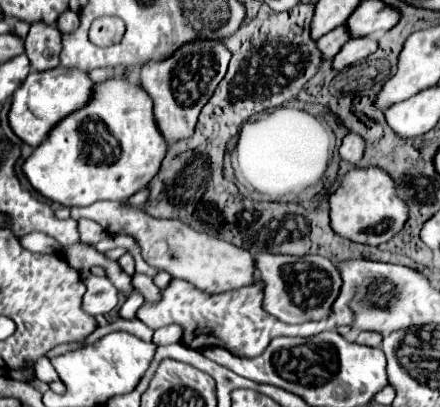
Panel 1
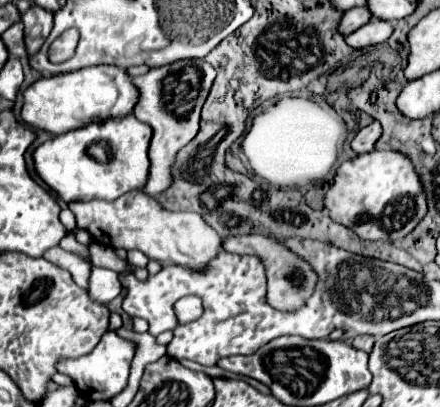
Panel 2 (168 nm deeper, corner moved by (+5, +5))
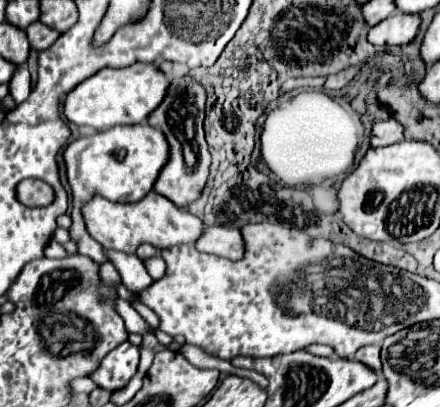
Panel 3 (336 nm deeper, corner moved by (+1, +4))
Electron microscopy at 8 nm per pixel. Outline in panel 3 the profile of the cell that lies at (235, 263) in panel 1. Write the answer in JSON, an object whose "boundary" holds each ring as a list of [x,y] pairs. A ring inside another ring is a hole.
{"boundary":[[[149,191],[137,203],[113,203],[101,195],[95,195],[81,207],[81,215],[85,219],[89,235],[99,241],[105,249],[115,249],[123,253],[135,253],[141,243],[149,243],[157,249],[181,245],[181,243],[195,243],[195,239],[203,231],[201,219],[195,215],[181,211],[169,199],[161,197],[155,191]]]}

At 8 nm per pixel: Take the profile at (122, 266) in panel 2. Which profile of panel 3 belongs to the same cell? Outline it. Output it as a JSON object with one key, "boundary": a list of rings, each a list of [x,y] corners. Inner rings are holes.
{"boundary":[[[123,125],[123,127],[111,127],[107,131],[95,133],[91,137],[81,137],[65,149],[65,165],[67,165],[67,179],[73,189],[73,223],[69,227],[71,241],[77,243],[77,251],[83,255],[89,255],[93,261],[99,259],[99,265],[107,261],[103,247],[91,239],[91,235],[85,231],[85,225],[81,221],[81,205],[89,201],[93,195],[103,195],[109,201],[119,203],[133,203],[143,199],[155,185],[161,167],[169,161],[169,147],[163,131],[151,127],[151,125]]]}

